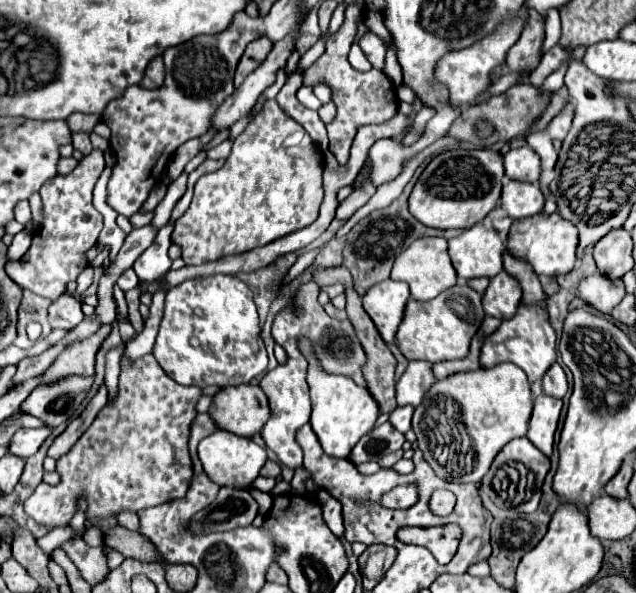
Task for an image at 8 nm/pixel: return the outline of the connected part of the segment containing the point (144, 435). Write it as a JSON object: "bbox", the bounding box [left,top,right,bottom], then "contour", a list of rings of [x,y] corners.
{"bbox":[24,354,200,528],"contour":[[[152,354],[132,364],[122,362],[118,398],[98,414],[78,444],[56,462],[62,482],[58,486],[42,482],[24,502],[24,512],[38,524],[56,528],[70,524],[80,494],[88,498],[88,518],[116,516],[122,510],[138,512],[184,498],[192,480],[188,436],[200,396],[200,388],[172,382]]]}

